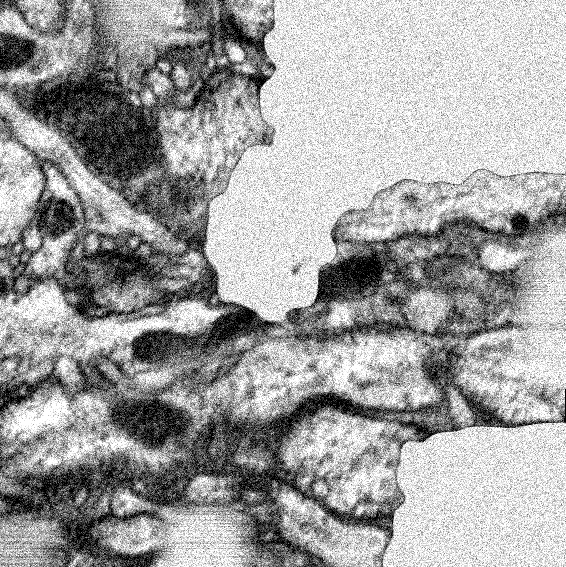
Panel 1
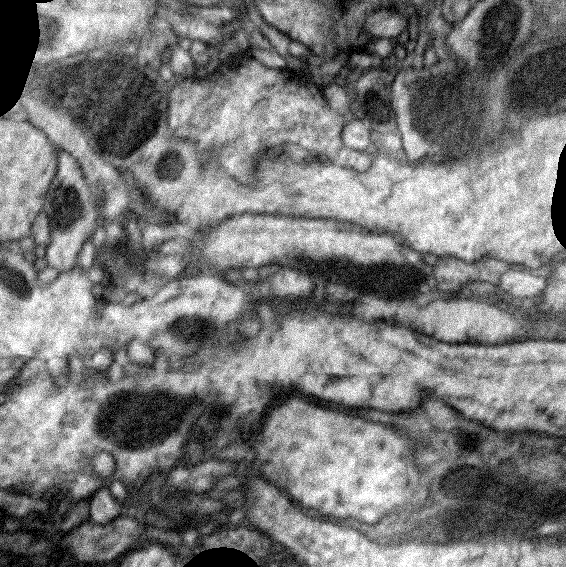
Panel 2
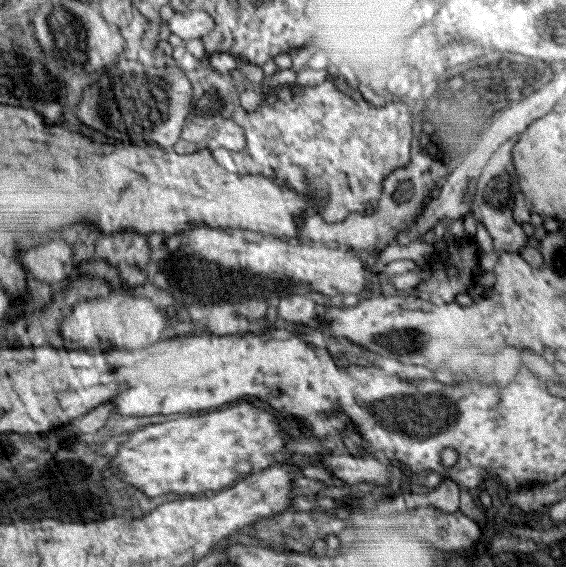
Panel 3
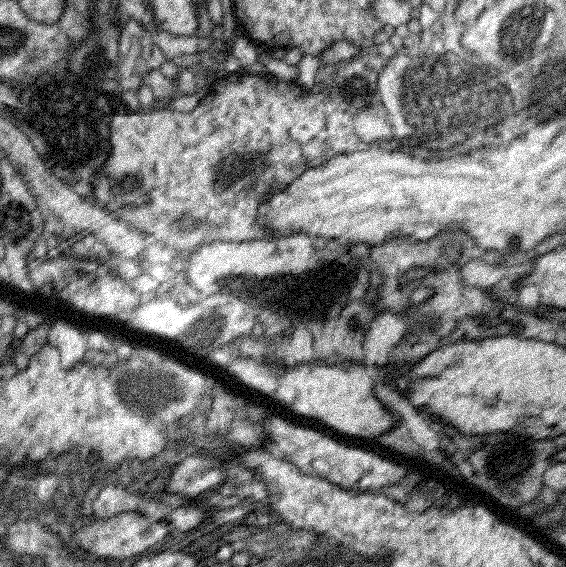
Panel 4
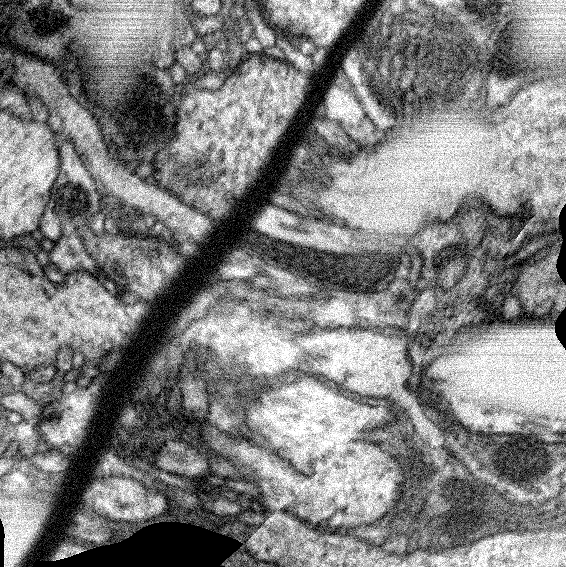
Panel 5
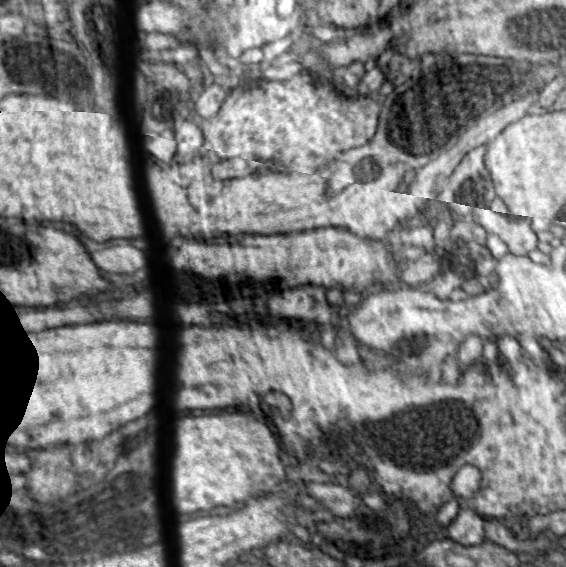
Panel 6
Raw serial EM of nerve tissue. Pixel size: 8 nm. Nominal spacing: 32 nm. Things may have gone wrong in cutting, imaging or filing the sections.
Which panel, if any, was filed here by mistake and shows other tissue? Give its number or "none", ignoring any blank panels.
none

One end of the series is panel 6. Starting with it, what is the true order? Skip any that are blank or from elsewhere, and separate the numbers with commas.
6, 2, 3, 1, 4, 5

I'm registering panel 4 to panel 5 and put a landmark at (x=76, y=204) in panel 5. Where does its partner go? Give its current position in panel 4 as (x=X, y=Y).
(x=20, y=224)

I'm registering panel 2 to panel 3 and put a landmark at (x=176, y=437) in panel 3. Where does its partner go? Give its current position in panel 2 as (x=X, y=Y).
(x=351, y=443)

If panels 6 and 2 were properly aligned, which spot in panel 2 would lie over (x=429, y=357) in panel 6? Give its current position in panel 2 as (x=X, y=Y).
(x=178, y=342)

